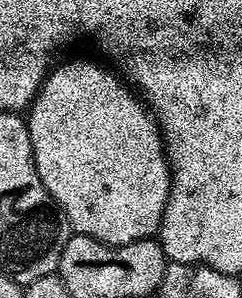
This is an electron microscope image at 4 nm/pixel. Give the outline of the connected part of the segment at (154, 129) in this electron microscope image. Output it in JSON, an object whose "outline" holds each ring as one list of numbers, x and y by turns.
{"outline":[[71,58,68,62,63,62,58,66,59,63,48,73,25,118,27,131,31,137,35,167,41,176,41,184,45,184,45,188,51,193,51,199,59,205,72,231,76,234,96,238,110,246,124,246,142,238,152,237,163,222,165,204,171,191,171,167,167,161,167,151,163,145,163,136,155,115,145,105,142,97,137,96,136,91,118,73,115,75,113,71,98,66,93,59]]}

